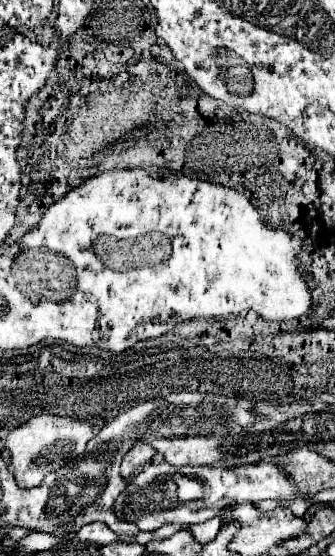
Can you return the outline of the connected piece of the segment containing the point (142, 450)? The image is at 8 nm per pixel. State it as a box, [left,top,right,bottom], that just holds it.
[120,442,156,480]

